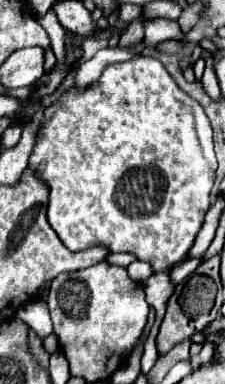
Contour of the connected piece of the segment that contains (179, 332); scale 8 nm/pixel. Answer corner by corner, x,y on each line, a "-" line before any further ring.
180,289
174,291
174,295
168,301
168,309
164,315
164,321
160,325
160,333
156,337
156,343
160,347
172,347
184,339
190,339
194,333
202,331
208,321
202,319
190,319
184,315
178,299
180,298

